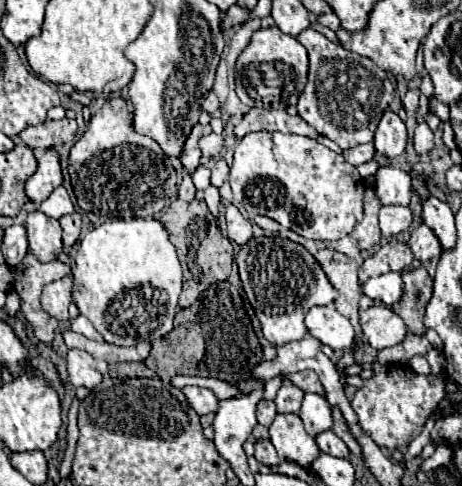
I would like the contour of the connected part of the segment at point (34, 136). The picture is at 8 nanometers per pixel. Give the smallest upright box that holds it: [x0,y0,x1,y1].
[19,119,77,149]

